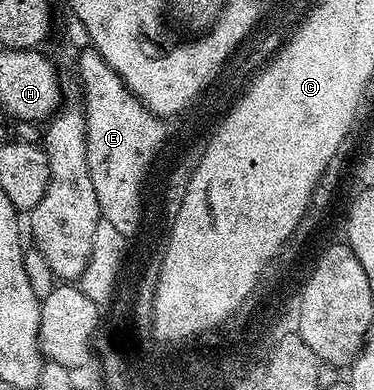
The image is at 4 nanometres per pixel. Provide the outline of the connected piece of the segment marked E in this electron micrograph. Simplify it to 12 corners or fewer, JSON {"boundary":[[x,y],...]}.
{"boundary":[[93,47],[86,162],[101,220],[130,233],[138,177],[164,143],[151,112],[138,133],[135,94]]}

